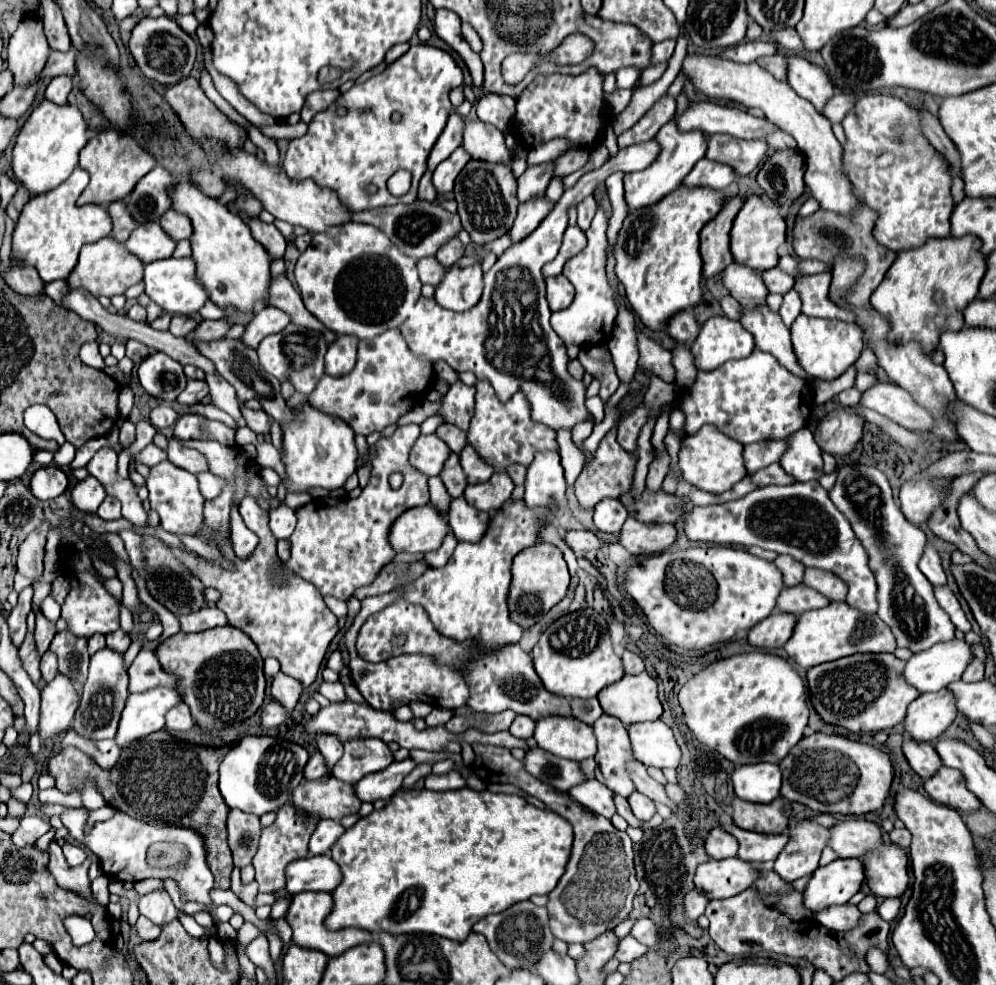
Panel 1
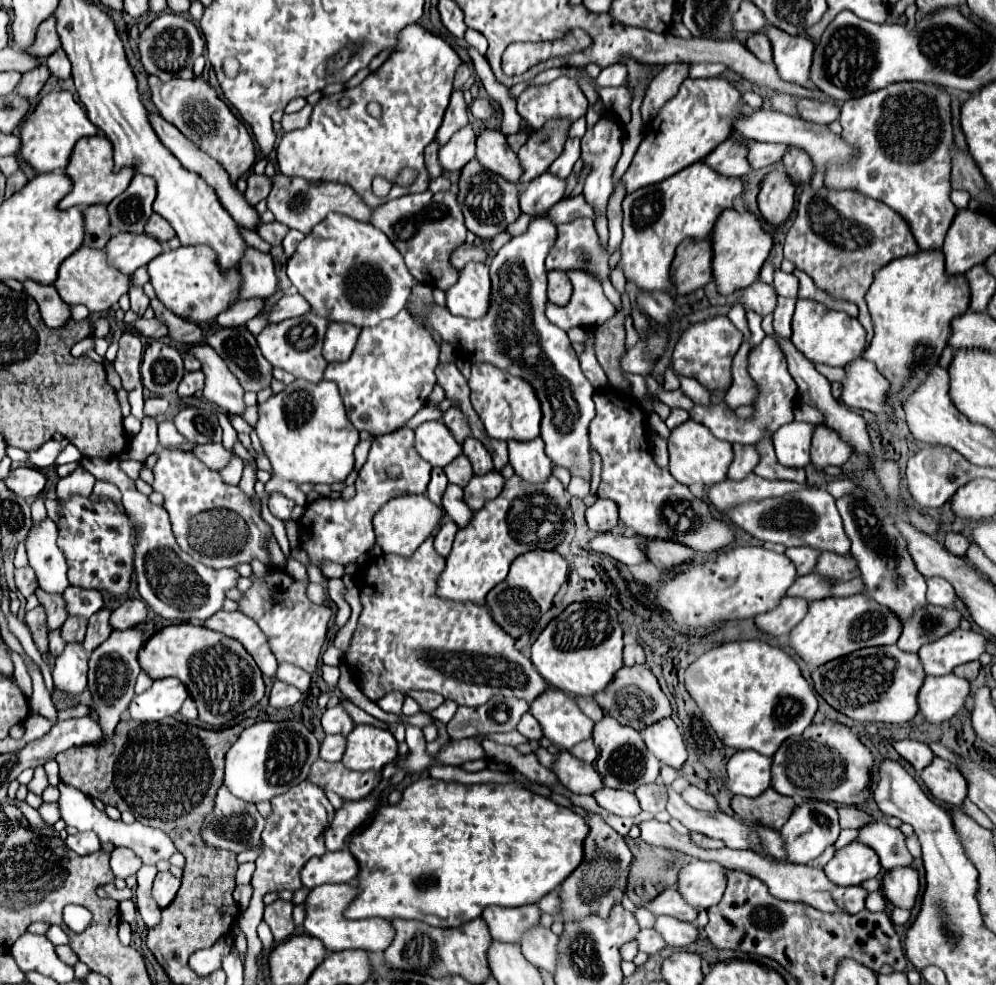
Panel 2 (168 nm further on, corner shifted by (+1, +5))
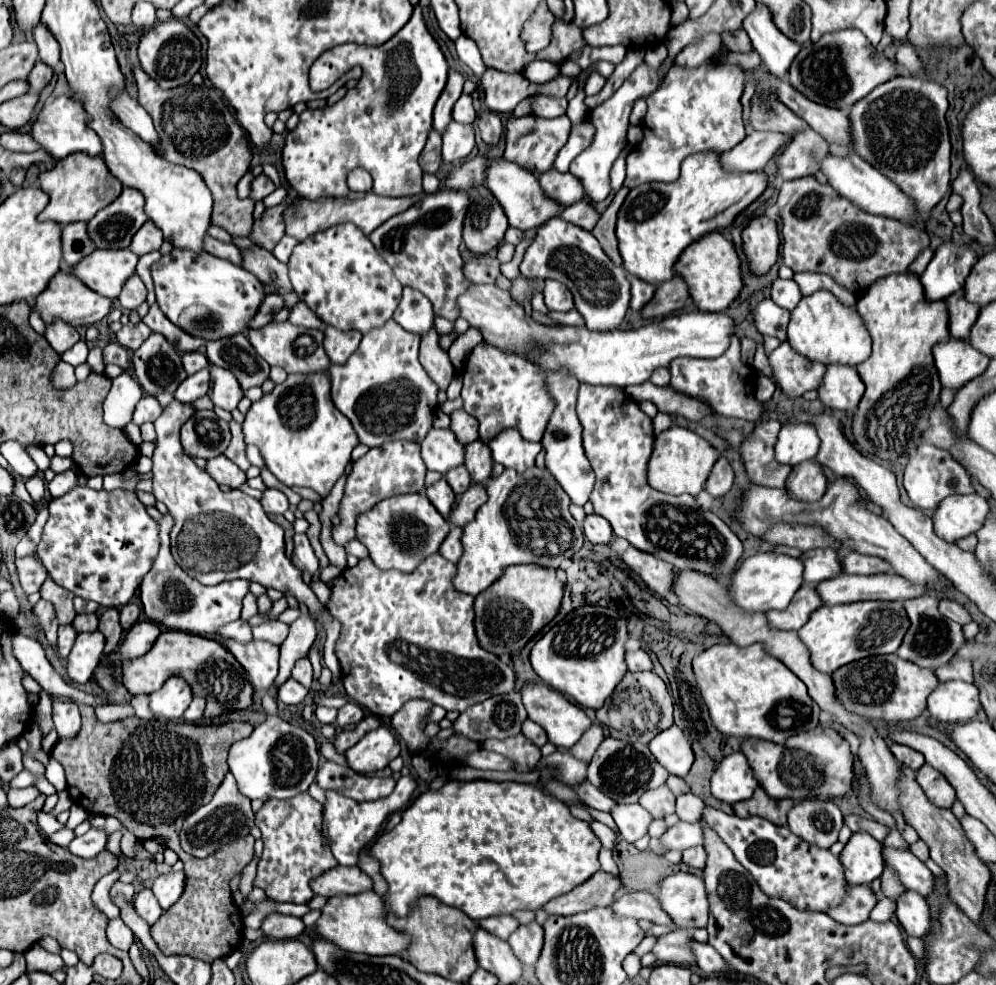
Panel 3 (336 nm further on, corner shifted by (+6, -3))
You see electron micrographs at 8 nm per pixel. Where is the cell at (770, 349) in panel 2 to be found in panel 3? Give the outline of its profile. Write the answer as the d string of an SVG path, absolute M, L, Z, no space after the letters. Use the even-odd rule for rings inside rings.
M783 341L769 355L771 379L787 397L801 397L805 391L817 389L827 371L825 365L817 361L809 361L799 353L789 349L789 343Z

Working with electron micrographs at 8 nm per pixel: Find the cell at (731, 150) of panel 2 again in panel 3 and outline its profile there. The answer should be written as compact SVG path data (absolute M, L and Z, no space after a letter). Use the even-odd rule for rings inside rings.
M751 131L731 151L721 153L721 165L727 173L751 173L761 171L767 161L791 139L791 135Z

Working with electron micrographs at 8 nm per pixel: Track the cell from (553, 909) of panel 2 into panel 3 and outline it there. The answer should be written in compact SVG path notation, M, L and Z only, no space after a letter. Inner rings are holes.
M597 871L585 883L577 885L573 891L557 899L551 899L547 905L543 905L543 911L555 917L571 917L593 907L605 907L613 903L613 893L617 891L617 887L619 883L611 873Z

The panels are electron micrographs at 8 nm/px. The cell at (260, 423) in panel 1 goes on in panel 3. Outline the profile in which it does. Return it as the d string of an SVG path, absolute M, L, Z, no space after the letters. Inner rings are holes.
M209 365L209 373L211 373L211 385L213 385L209 391L211 401L215 403L215 407L233 411L243 397L243 391L241 391L237 379L233 377L233 373L229 373L227 369L221 369L217 365Z

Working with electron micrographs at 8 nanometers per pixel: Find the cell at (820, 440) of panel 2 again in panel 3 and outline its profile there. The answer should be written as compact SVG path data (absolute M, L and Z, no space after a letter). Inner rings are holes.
M813 459L793 467L787 491L793 493L793 497L801 497L801 501L817 501L817 497L821 497L821 493L827 489L827 477L823 469L825 467Z

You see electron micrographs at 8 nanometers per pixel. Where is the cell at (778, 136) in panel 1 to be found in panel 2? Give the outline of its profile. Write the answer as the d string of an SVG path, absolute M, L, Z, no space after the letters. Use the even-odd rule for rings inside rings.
M790 147L782 163L786 167L790 181L796 187L802 187L794 225L790 227L784 241L784 259L798 265L796 269L808 273L814 279L814 283L820 289L828 291L832 297L856 303L859 309L858 321L866 329L870 343L874 331L864 295L868 293L874 281L874 273L880 267L884 267L892 259L916 255L920 251L910 231L910 225L906 223L904 217L900 217L894 209L884 205L882 201L870 199L858 191L848 189L838 191L826 187L812 191L810 181L814 175L814 165L802 149Z

